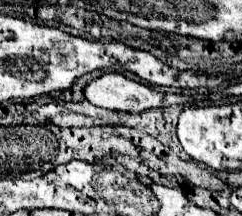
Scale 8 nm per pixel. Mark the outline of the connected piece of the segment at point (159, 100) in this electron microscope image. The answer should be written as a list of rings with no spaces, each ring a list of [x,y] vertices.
[[[104,73],[84,87],[84,97],[98,107],[140,113],[150,107],[168,107],[178,103],[178,95],[160,93],[148,85],[132,81],[122,73]]]

